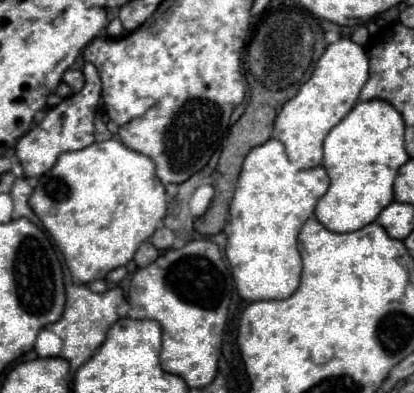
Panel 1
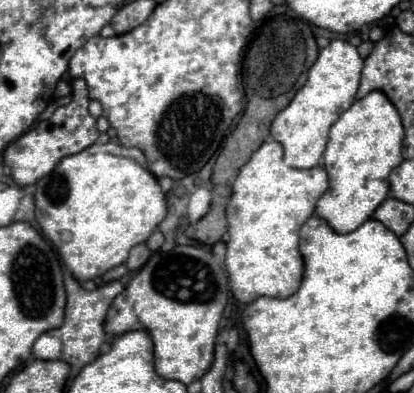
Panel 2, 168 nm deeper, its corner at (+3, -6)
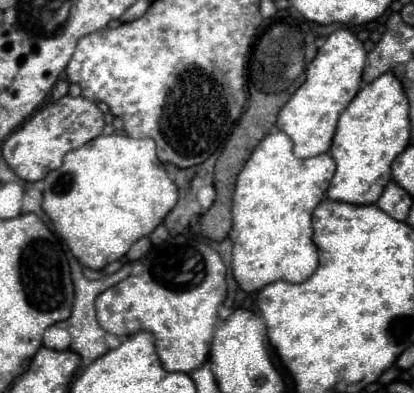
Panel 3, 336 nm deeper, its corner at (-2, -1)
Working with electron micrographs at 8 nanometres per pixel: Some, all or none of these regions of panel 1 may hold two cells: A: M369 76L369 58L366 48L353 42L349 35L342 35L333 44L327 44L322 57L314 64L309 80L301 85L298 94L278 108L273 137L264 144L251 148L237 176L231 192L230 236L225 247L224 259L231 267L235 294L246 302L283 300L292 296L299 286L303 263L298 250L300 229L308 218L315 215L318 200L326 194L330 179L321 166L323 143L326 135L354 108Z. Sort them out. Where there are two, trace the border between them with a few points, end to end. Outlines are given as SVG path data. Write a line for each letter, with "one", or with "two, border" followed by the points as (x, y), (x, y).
A: two, border (272, 137), (275, 137), (283, 145), (287, 158), (296, 168), (320, 166)

